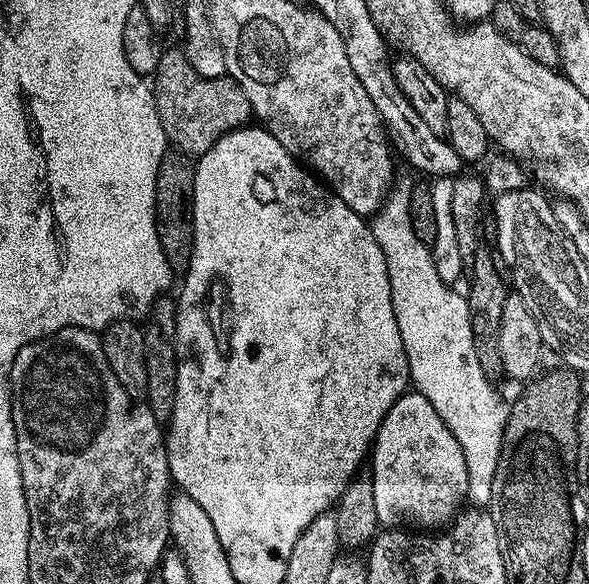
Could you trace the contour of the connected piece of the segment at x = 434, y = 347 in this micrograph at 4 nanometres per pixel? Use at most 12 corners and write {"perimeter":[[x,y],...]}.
{"perimeter":[[410,183],[370,217],[410,383],[491,503],[508,401],[469,302],[413,234]]}

